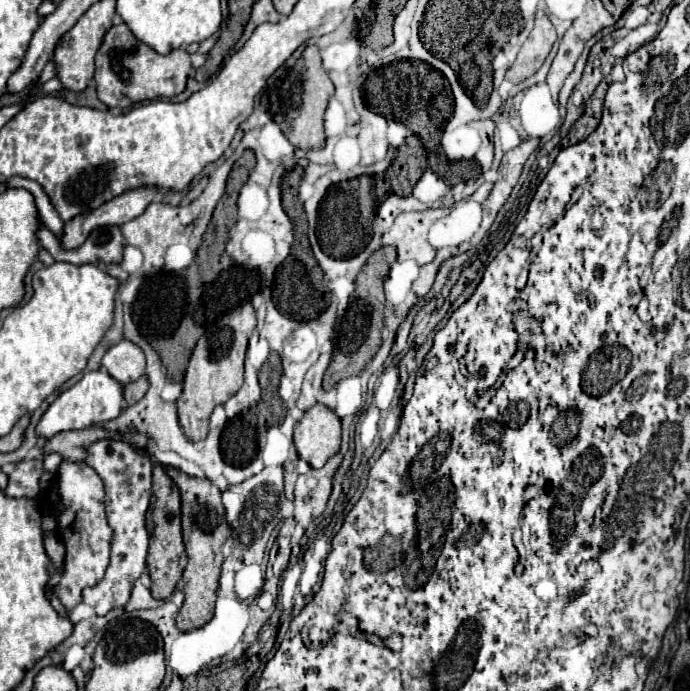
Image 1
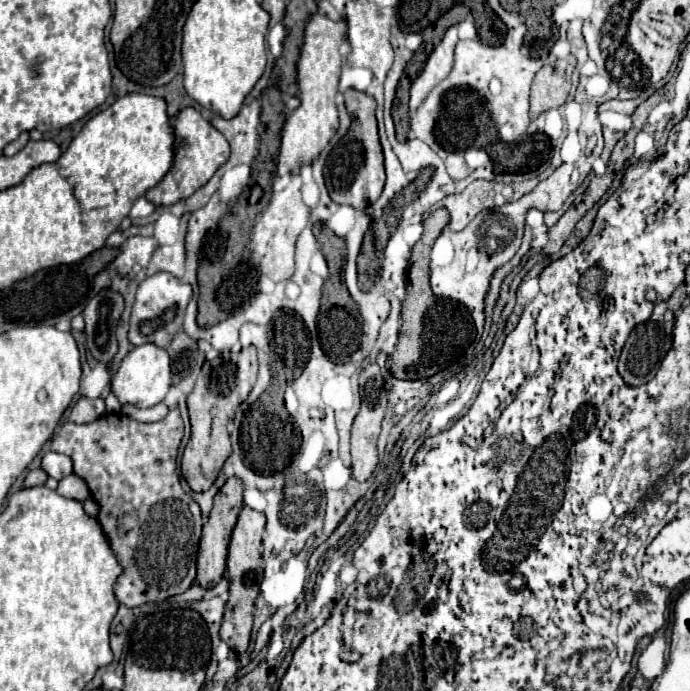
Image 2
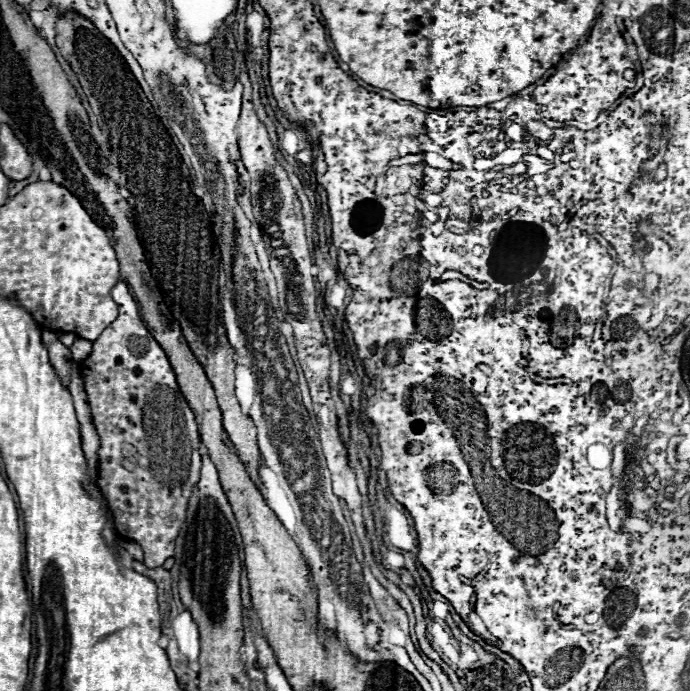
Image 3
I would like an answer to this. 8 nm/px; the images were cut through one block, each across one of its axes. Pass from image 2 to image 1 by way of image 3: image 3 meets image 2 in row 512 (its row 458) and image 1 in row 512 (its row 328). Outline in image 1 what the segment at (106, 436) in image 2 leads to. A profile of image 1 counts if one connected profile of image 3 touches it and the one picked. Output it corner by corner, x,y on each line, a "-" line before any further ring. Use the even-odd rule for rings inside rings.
104,438
88,446
88,456
84,462
98,472
104,482
104,506
106,506
106,522
112,528
112,542
110,542
110,562
106,568
104,578
92,586
82,590
82,602
92,606
98,616
124,606
130,600
134,582
140,578
142,570
146,568
148,556
148,540
150,534
146,530
146,512
152,498
152,452
150,442
142,446
144,454
136,450
132,444
124,440

